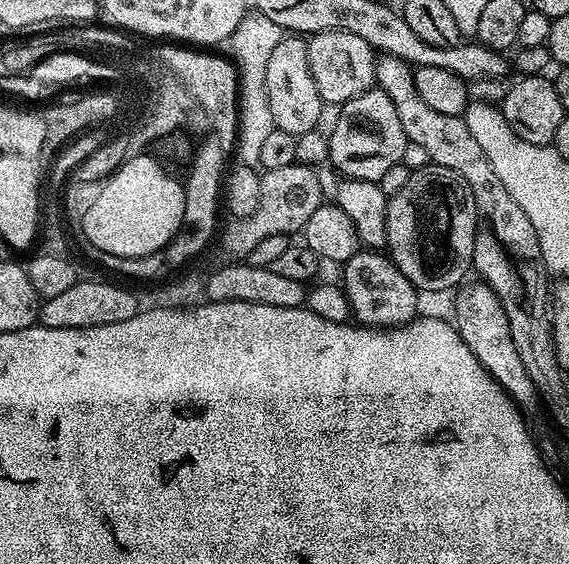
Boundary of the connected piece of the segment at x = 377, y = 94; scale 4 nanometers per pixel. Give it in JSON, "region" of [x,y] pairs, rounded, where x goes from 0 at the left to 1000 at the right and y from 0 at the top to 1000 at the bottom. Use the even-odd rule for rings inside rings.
{"region":[[[666,154],[643,160],[636,168],[596,188],[591,223],[575,238],[576,285],[605,317],[668,323],[685,296],[705,291],[717,259],[717,241],[699,211],[698,191],[678,161]]]}

